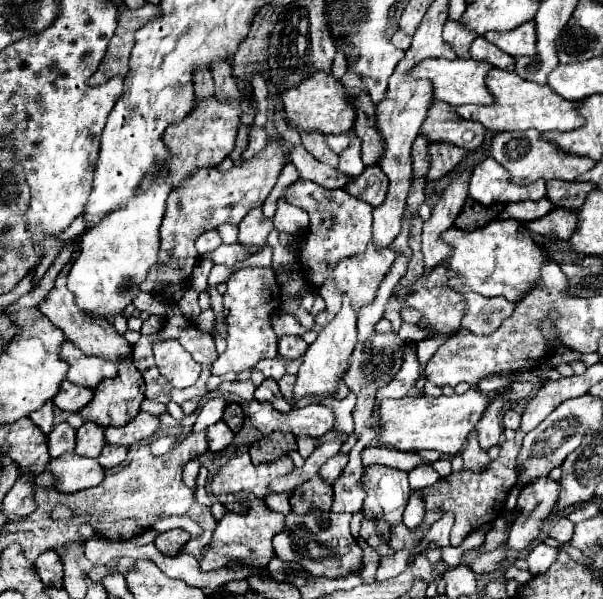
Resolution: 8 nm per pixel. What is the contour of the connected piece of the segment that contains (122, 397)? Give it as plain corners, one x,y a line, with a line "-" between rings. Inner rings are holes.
121,361
119,363
119,375
115,379
105,379
97,385
95,389
95,397
91,403
87,403
83,409
81,409
81,417
83,421
93,421
97,423
99,427
111,427
111,425
117,425
117,427
123,427
125,423
129,423
129,419
135,419
139,415
139,407
141,407
141,401
145,399
145,391
143,391
143,377
141,373
137,371
137,367
133,367
133,363
127,363
127,361

